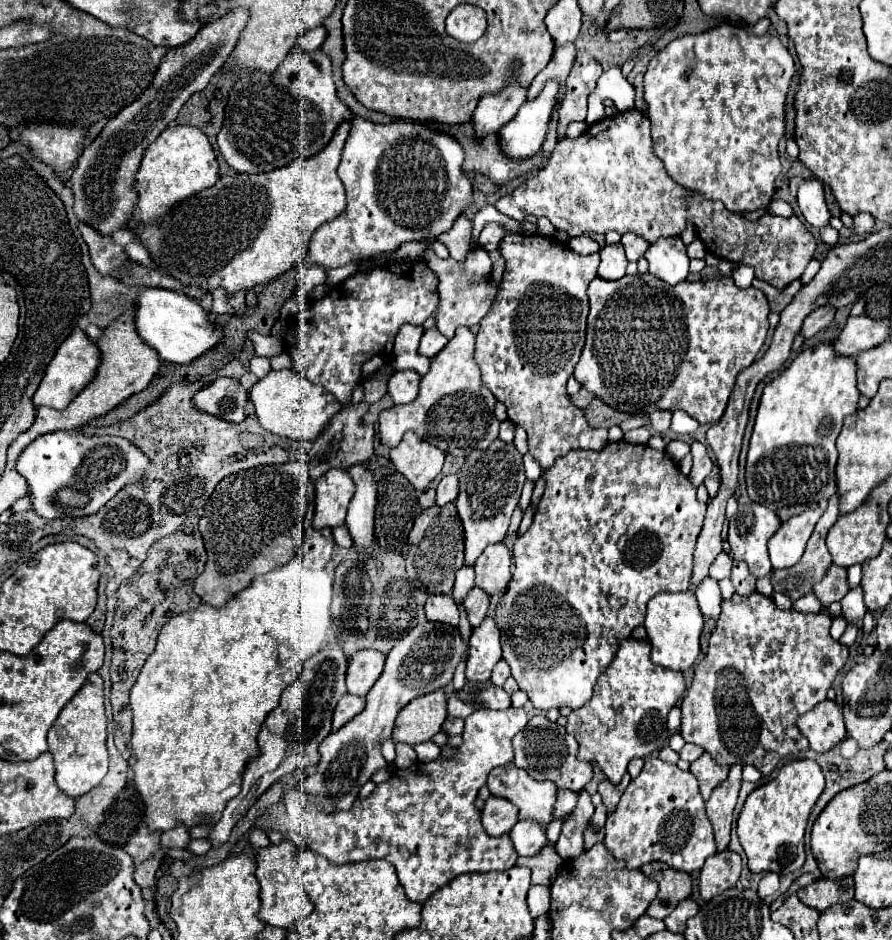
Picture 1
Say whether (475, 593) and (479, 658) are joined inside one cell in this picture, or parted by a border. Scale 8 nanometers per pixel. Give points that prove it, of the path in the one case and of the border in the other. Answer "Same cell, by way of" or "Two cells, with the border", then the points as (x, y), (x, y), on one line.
Two cells, with the border (473, 627), (480, 626), (480, 624), (487, 617)

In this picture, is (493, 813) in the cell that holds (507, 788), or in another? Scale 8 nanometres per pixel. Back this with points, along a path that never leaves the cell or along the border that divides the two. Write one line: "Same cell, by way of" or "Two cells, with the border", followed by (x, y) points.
Two cells, with the border (491, 795), (496, 798), (505, 798), (507, 801), (510, 801), (512, 802), (512, 804), (518, 806), (519, 820)

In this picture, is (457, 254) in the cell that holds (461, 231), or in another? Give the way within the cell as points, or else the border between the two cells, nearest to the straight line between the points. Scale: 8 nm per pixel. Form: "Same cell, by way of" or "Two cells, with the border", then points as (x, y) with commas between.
Same cell, by way of (461, 243)

